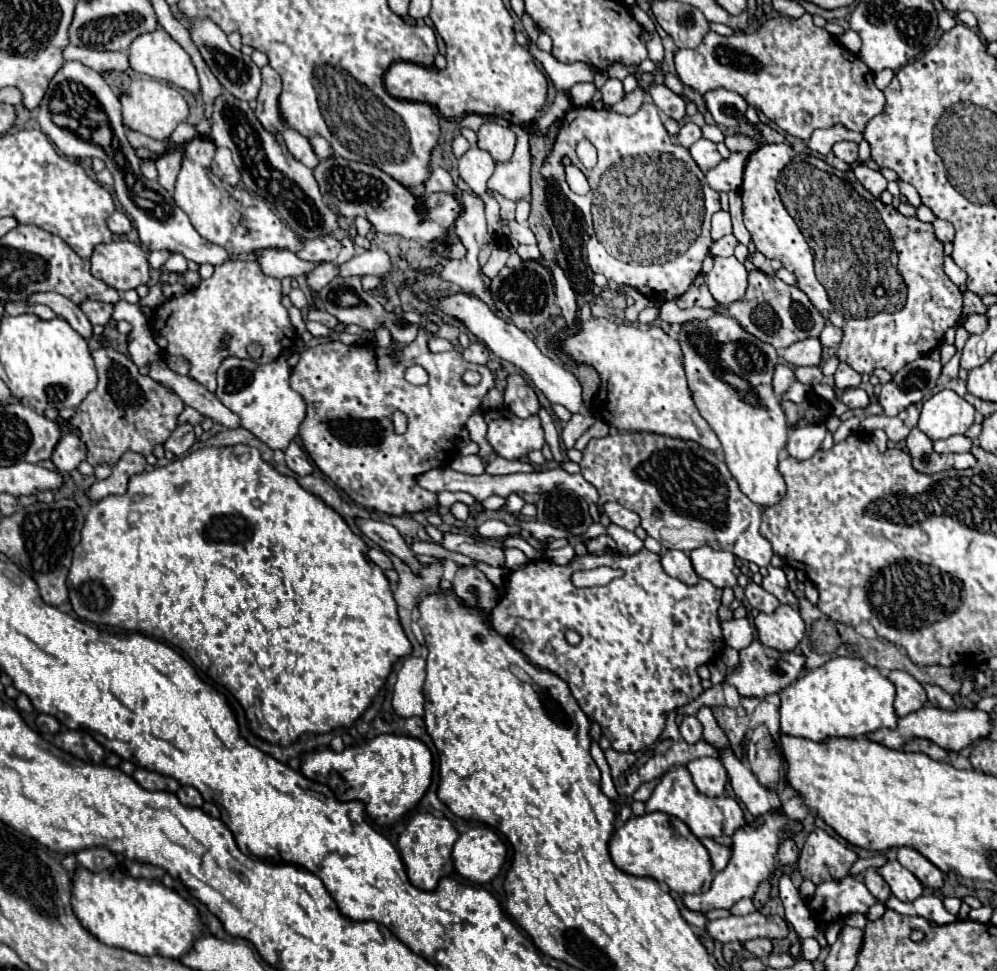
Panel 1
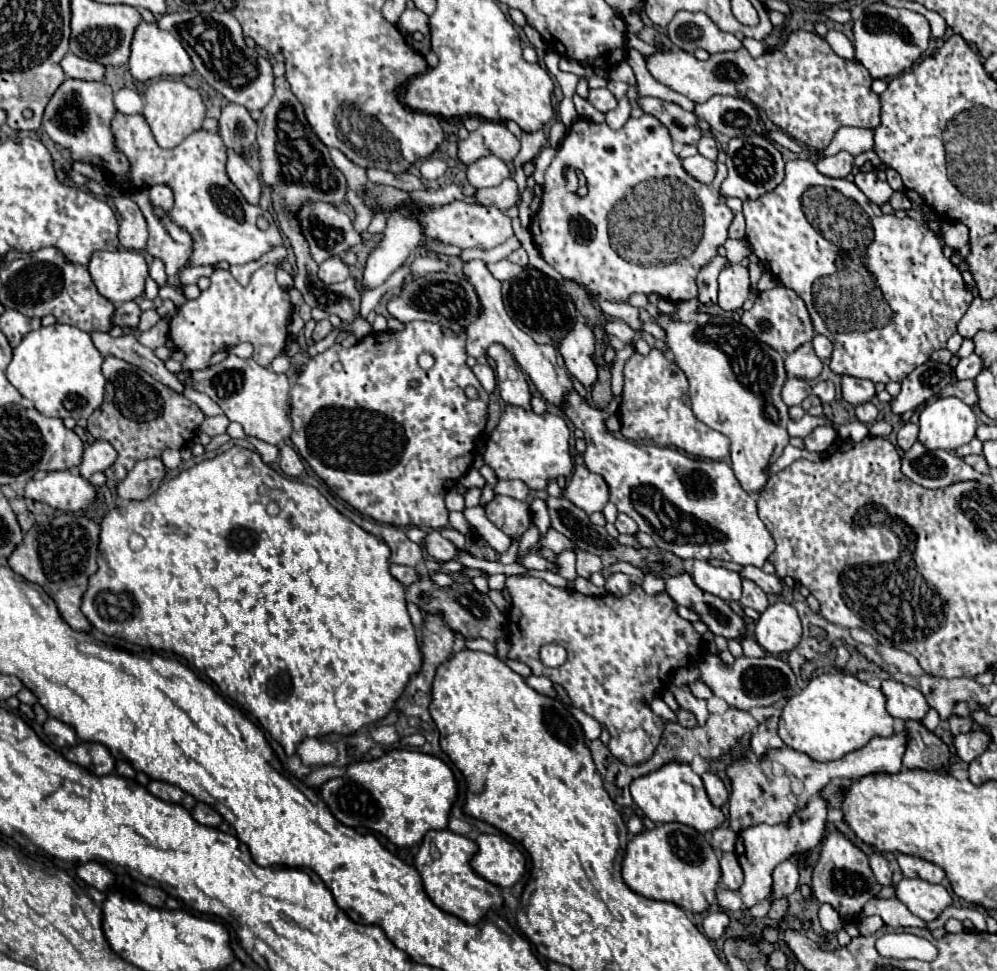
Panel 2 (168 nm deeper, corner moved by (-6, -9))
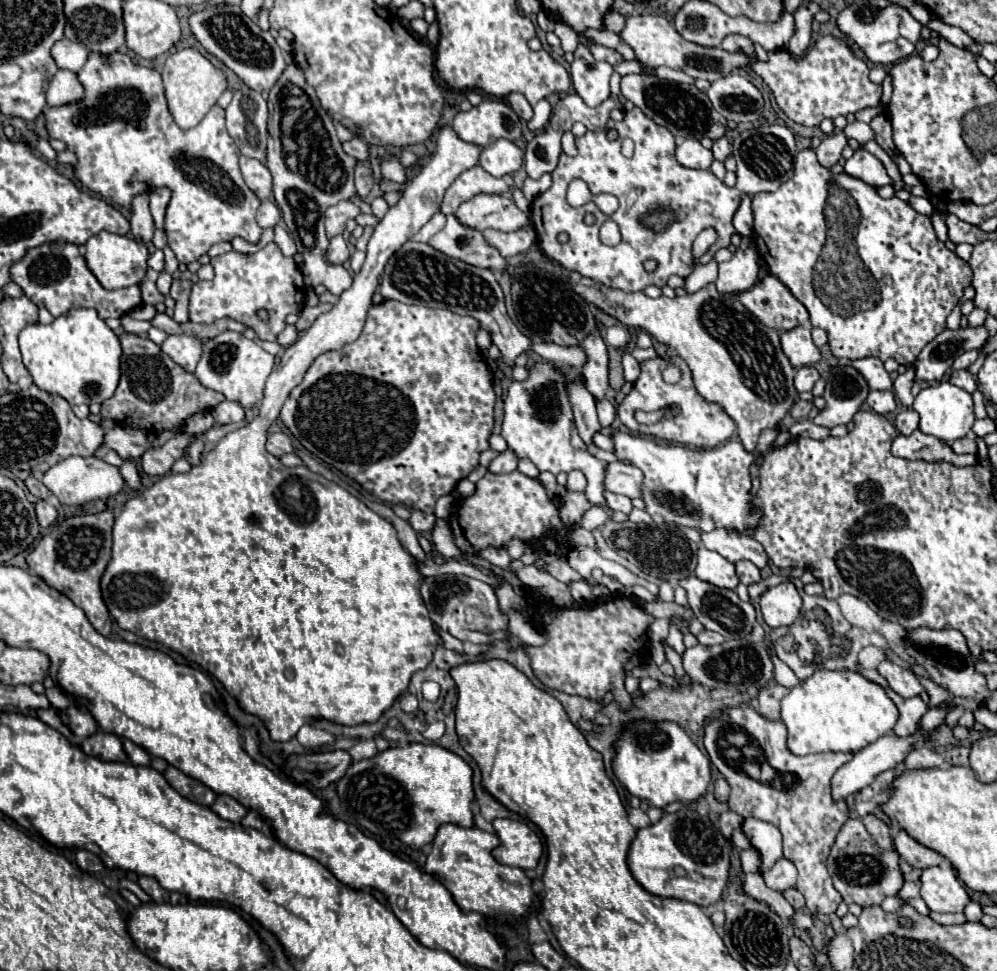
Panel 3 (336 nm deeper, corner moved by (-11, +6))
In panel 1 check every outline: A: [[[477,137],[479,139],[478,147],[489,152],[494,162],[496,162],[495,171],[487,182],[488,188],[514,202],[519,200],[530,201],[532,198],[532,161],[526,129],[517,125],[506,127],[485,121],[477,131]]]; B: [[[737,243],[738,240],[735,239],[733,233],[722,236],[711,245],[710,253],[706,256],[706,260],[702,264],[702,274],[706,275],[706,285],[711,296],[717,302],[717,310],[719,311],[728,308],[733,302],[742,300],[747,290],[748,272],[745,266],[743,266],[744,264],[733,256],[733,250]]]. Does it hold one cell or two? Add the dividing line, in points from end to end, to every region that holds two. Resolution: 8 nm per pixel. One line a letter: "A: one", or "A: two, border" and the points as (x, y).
A: two, border (510, 127), (516, 136), (512, 156), (507, 161), (496, 163)
B: two, border (732, 255), (717, 257), (706, 275)

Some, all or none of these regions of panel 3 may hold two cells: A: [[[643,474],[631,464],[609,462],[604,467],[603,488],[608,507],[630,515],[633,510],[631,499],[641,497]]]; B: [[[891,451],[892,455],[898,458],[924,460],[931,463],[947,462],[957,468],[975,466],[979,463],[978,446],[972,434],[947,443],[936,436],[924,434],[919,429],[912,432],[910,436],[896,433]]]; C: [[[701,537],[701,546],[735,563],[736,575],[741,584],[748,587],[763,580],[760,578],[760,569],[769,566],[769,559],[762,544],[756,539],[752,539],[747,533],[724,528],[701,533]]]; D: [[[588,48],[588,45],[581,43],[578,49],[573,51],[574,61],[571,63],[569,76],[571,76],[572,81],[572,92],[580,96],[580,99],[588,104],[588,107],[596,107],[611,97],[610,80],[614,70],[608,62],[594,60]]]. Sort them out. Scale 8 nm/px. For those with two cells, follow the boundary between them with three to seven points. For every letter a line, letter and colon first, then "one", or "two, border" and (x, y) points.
A: two, border (605, 491), (620, 493), (631, 498)
B: two, border (950, 443), (949, 445), (958, 453), (976, 454)
C: two, border (734, 562), (740, 559), (748, 559), (759, 569)
D: one

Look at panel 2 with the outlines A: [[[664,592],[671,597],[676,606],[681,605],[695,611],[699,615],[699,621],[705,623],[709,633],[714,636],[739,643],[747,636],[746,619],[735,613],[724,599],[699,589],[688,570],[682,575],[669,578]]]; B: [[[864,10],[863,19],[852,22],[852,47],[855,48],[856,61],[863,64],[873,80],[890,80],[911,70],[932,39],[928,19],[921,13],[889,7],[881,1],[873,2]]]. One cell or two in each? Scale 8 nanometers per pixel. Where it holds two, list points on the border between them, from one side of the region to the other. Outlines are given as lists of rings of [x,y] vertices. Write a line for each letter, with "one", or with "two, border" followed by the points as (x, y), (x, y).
A: one
B: one

